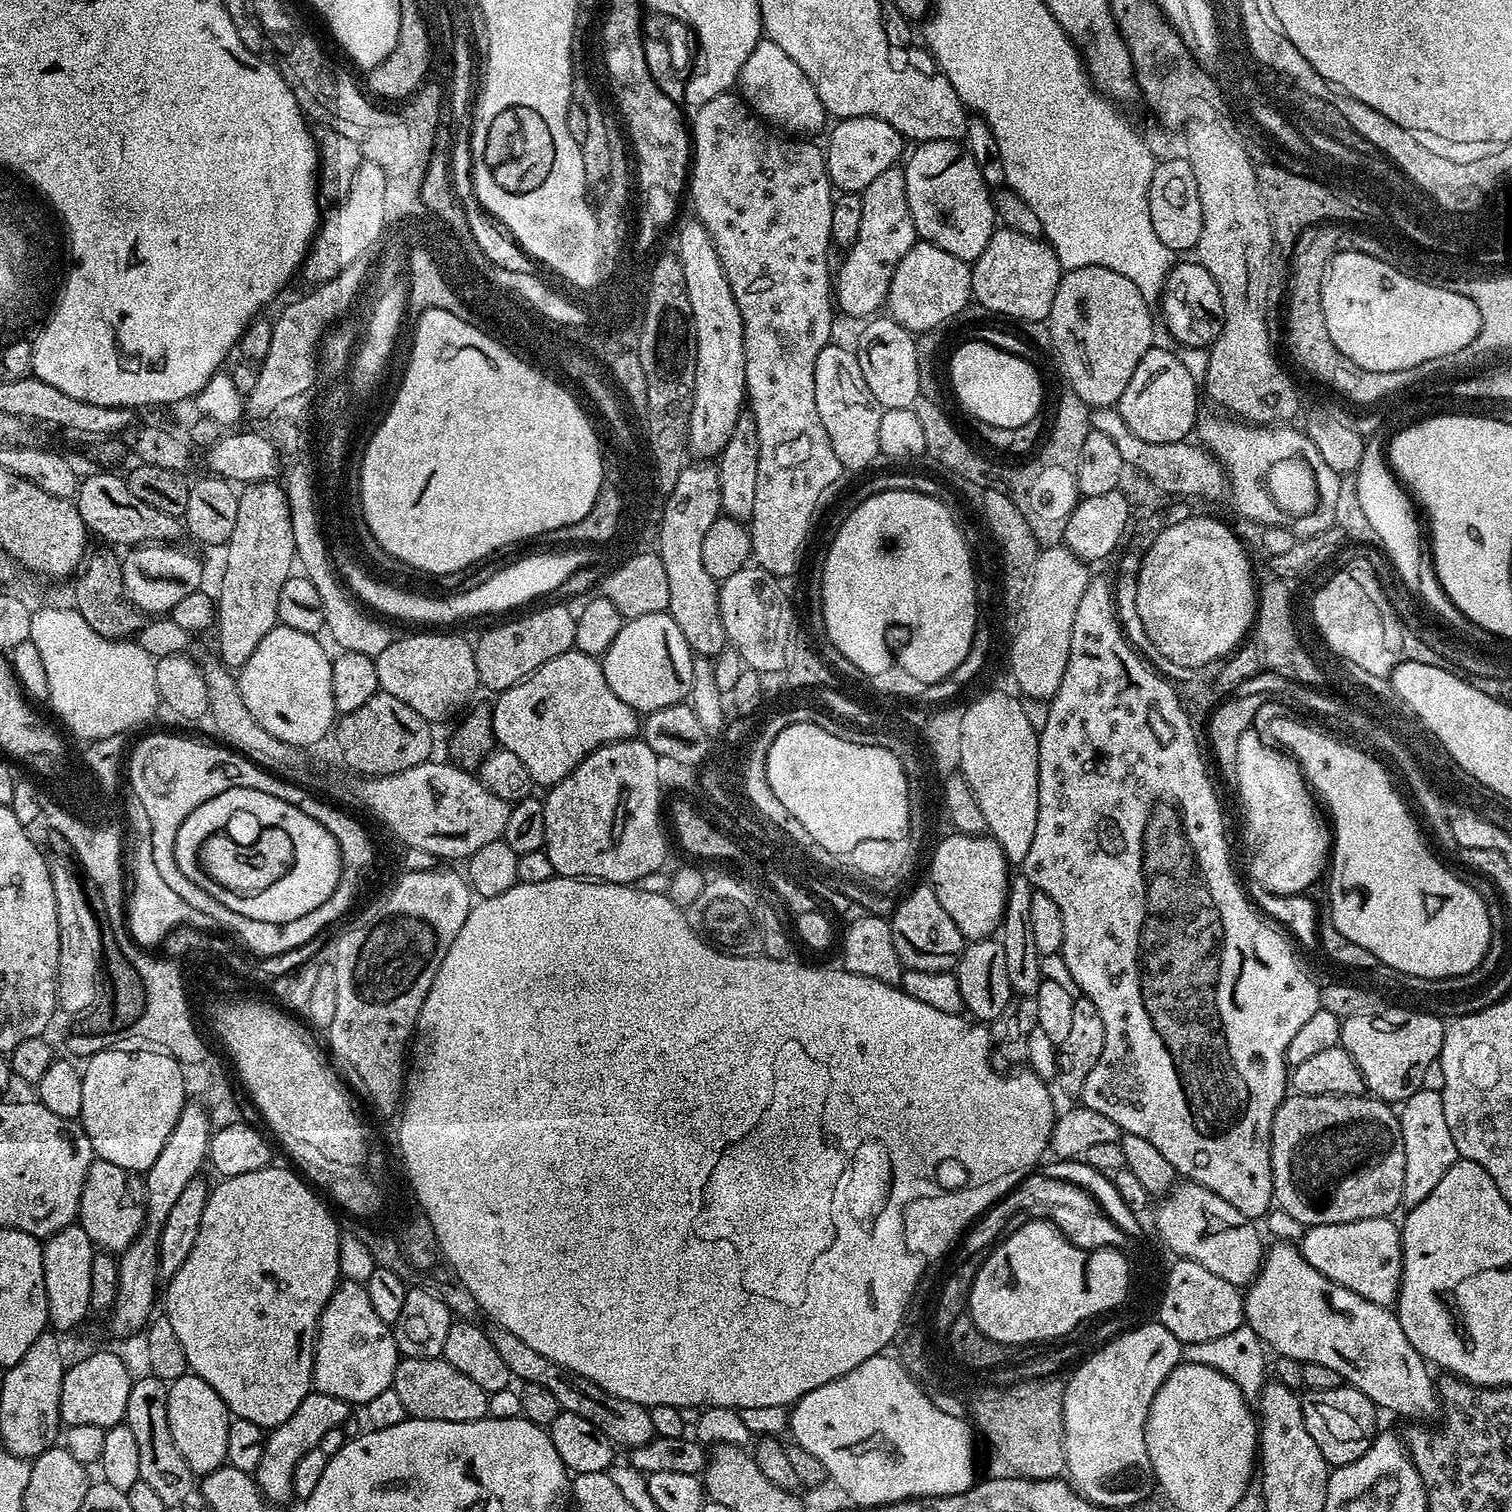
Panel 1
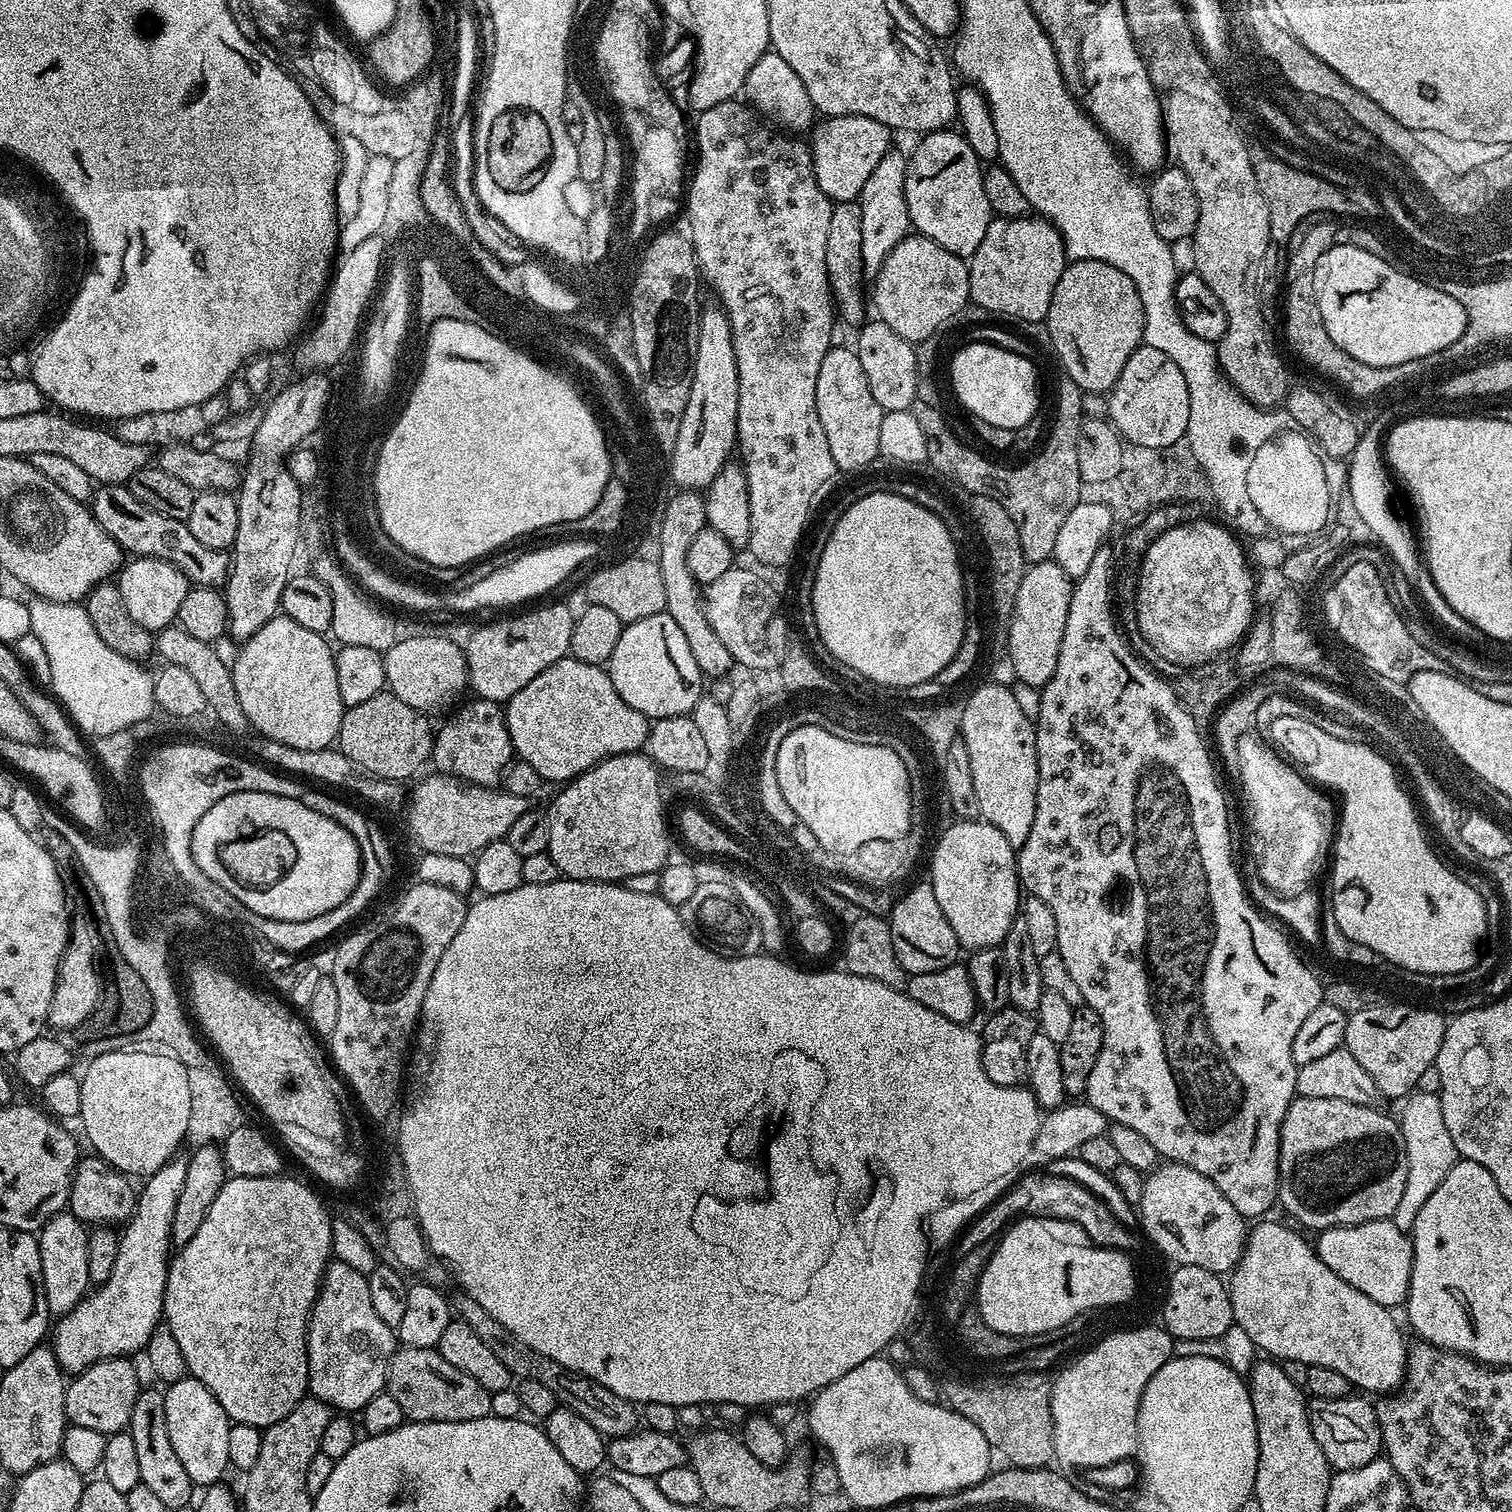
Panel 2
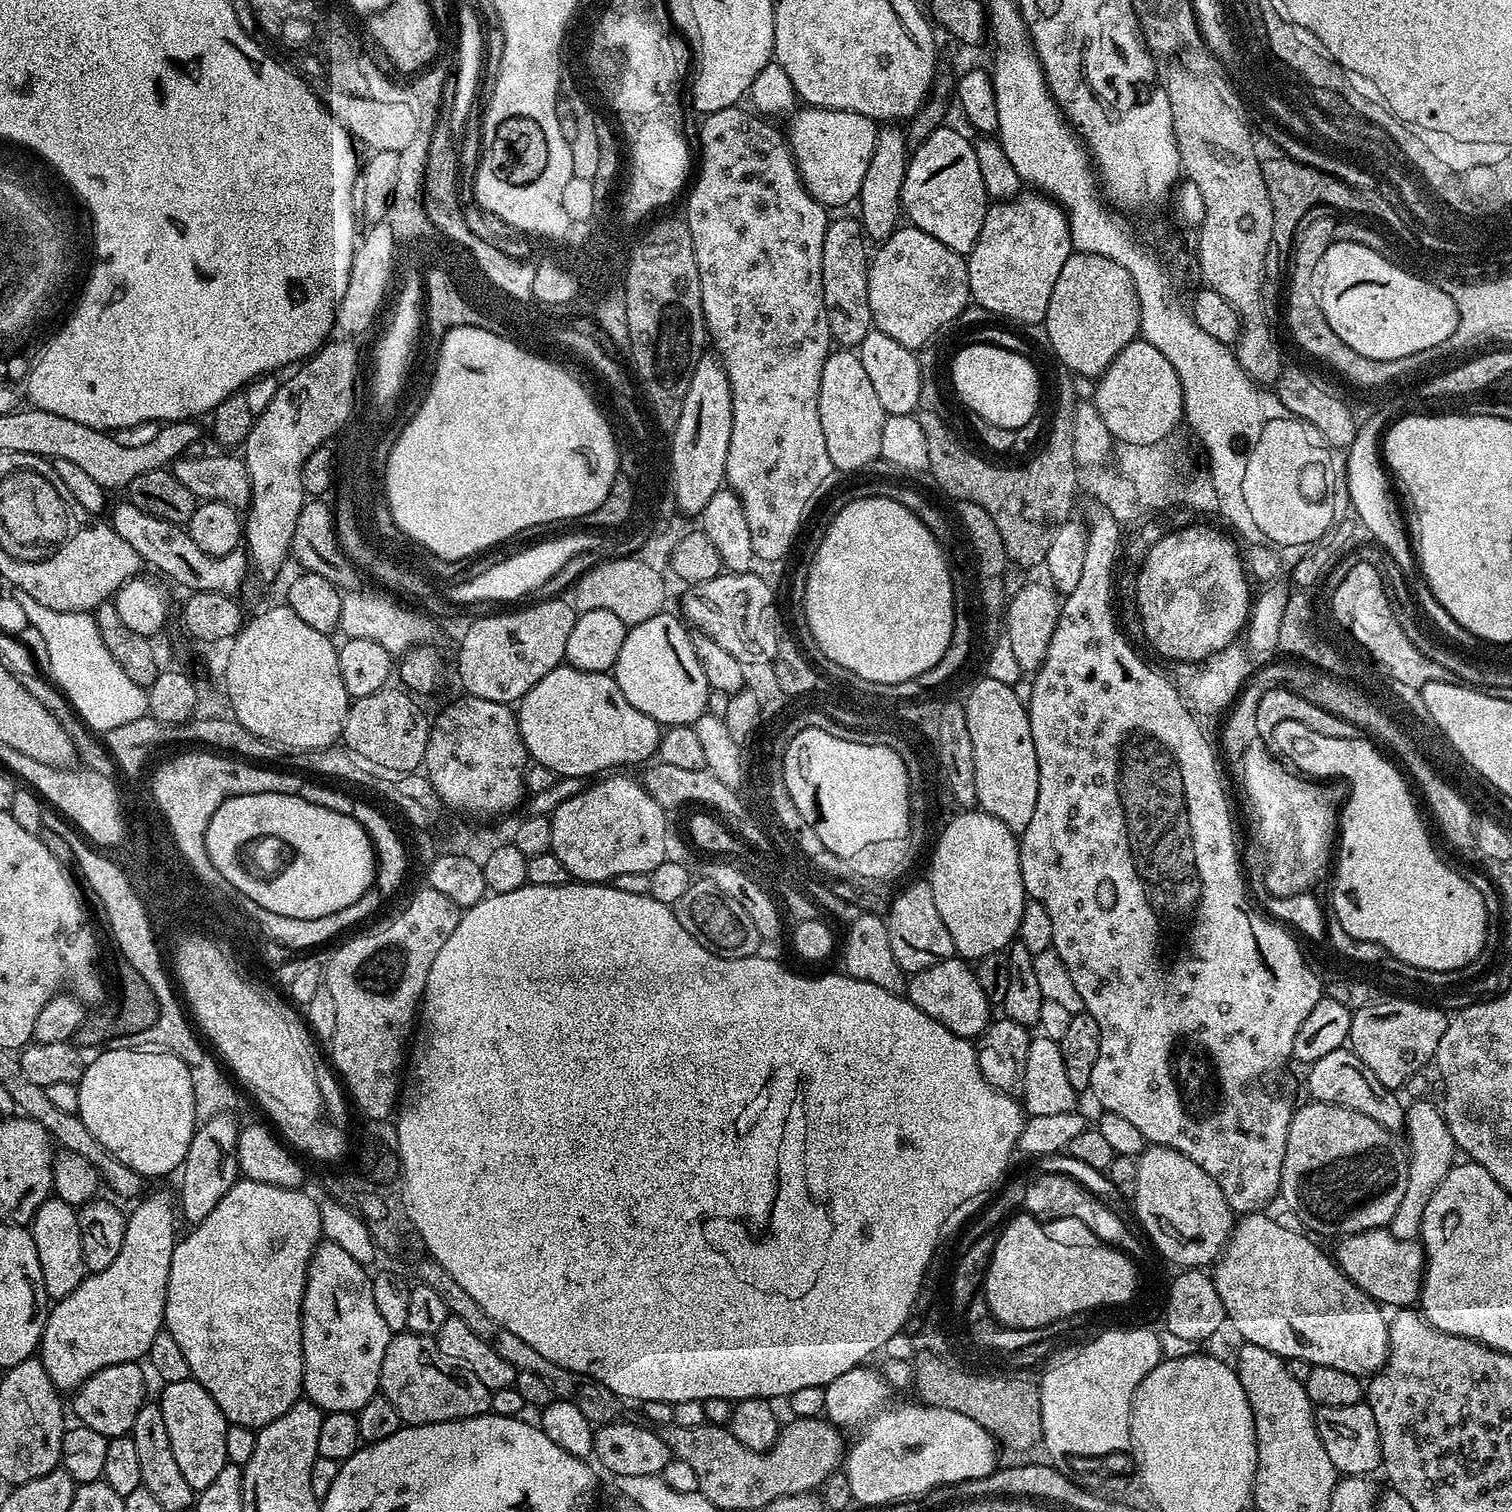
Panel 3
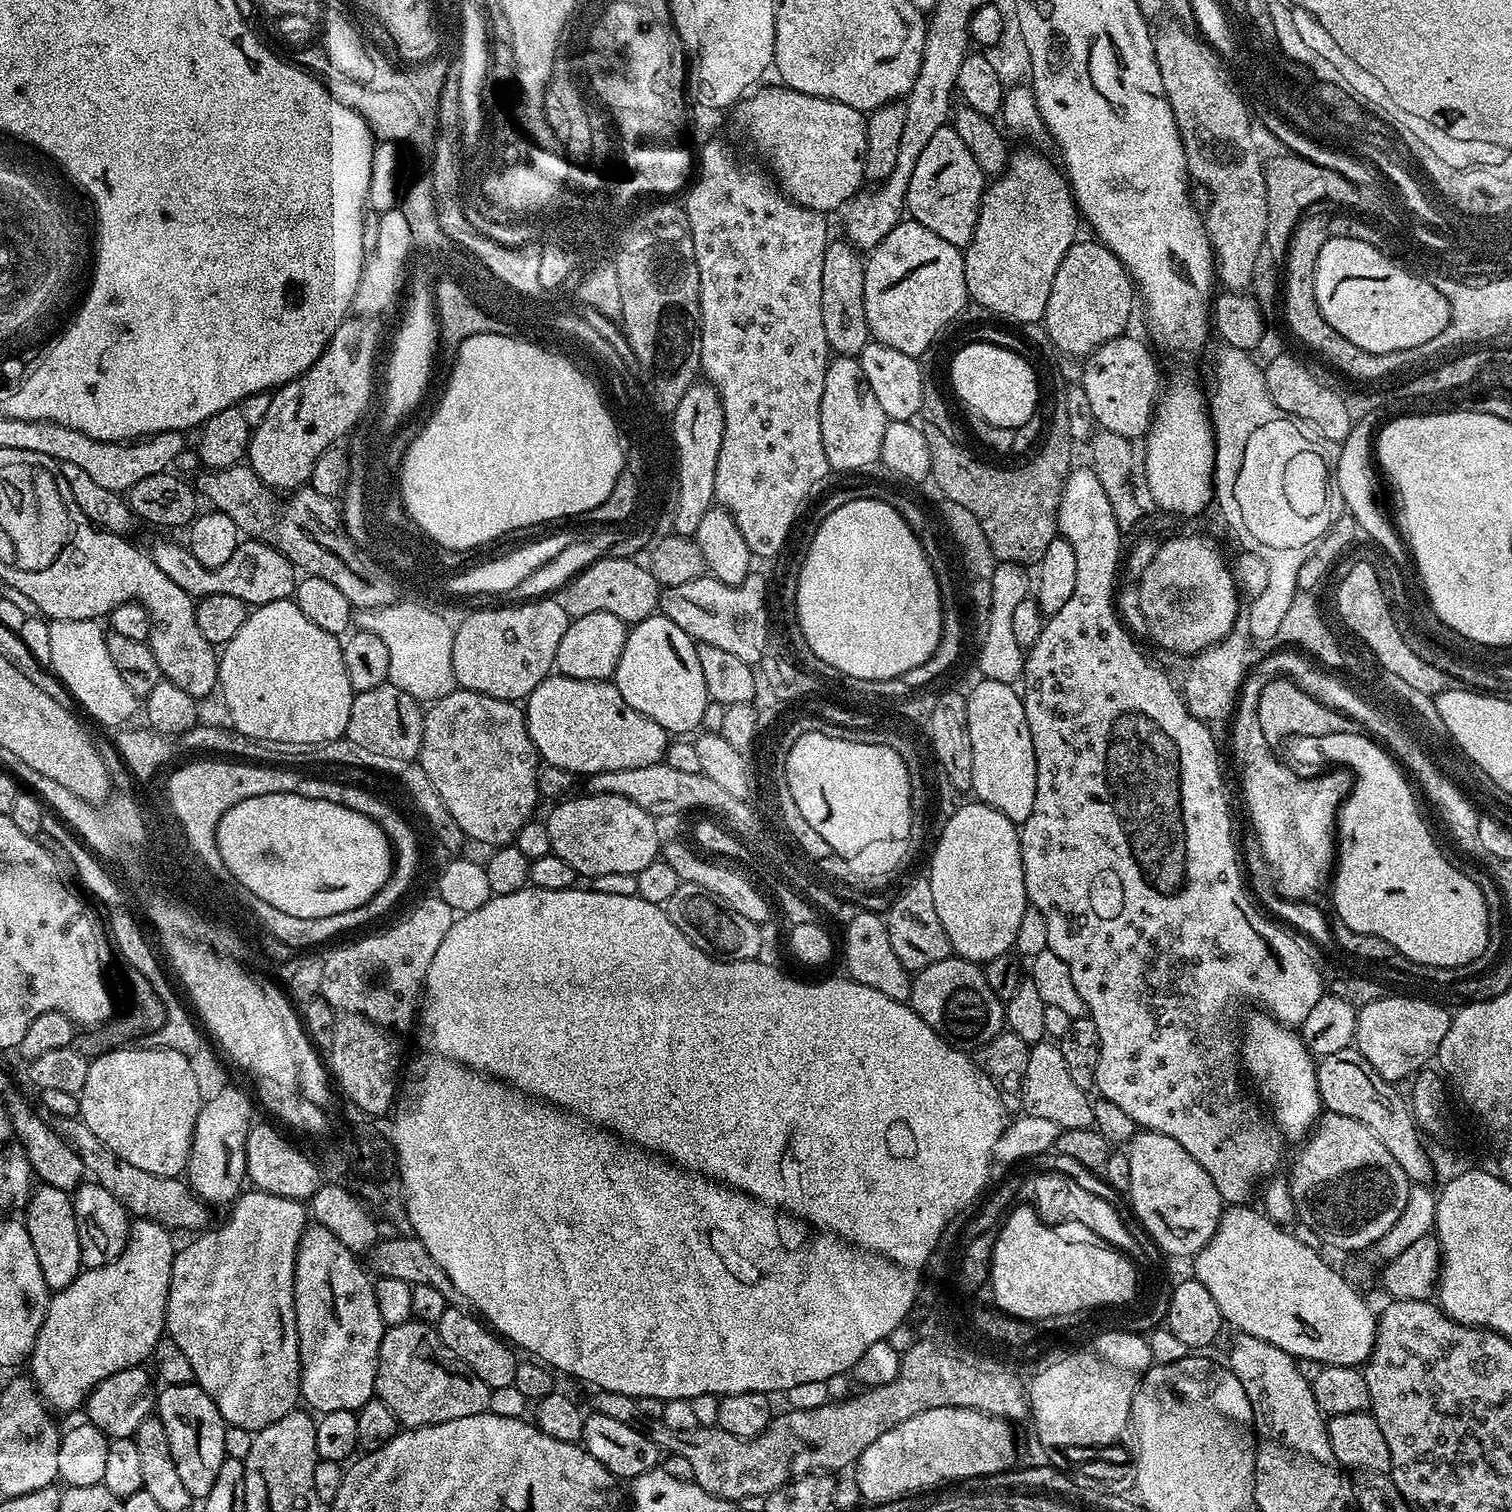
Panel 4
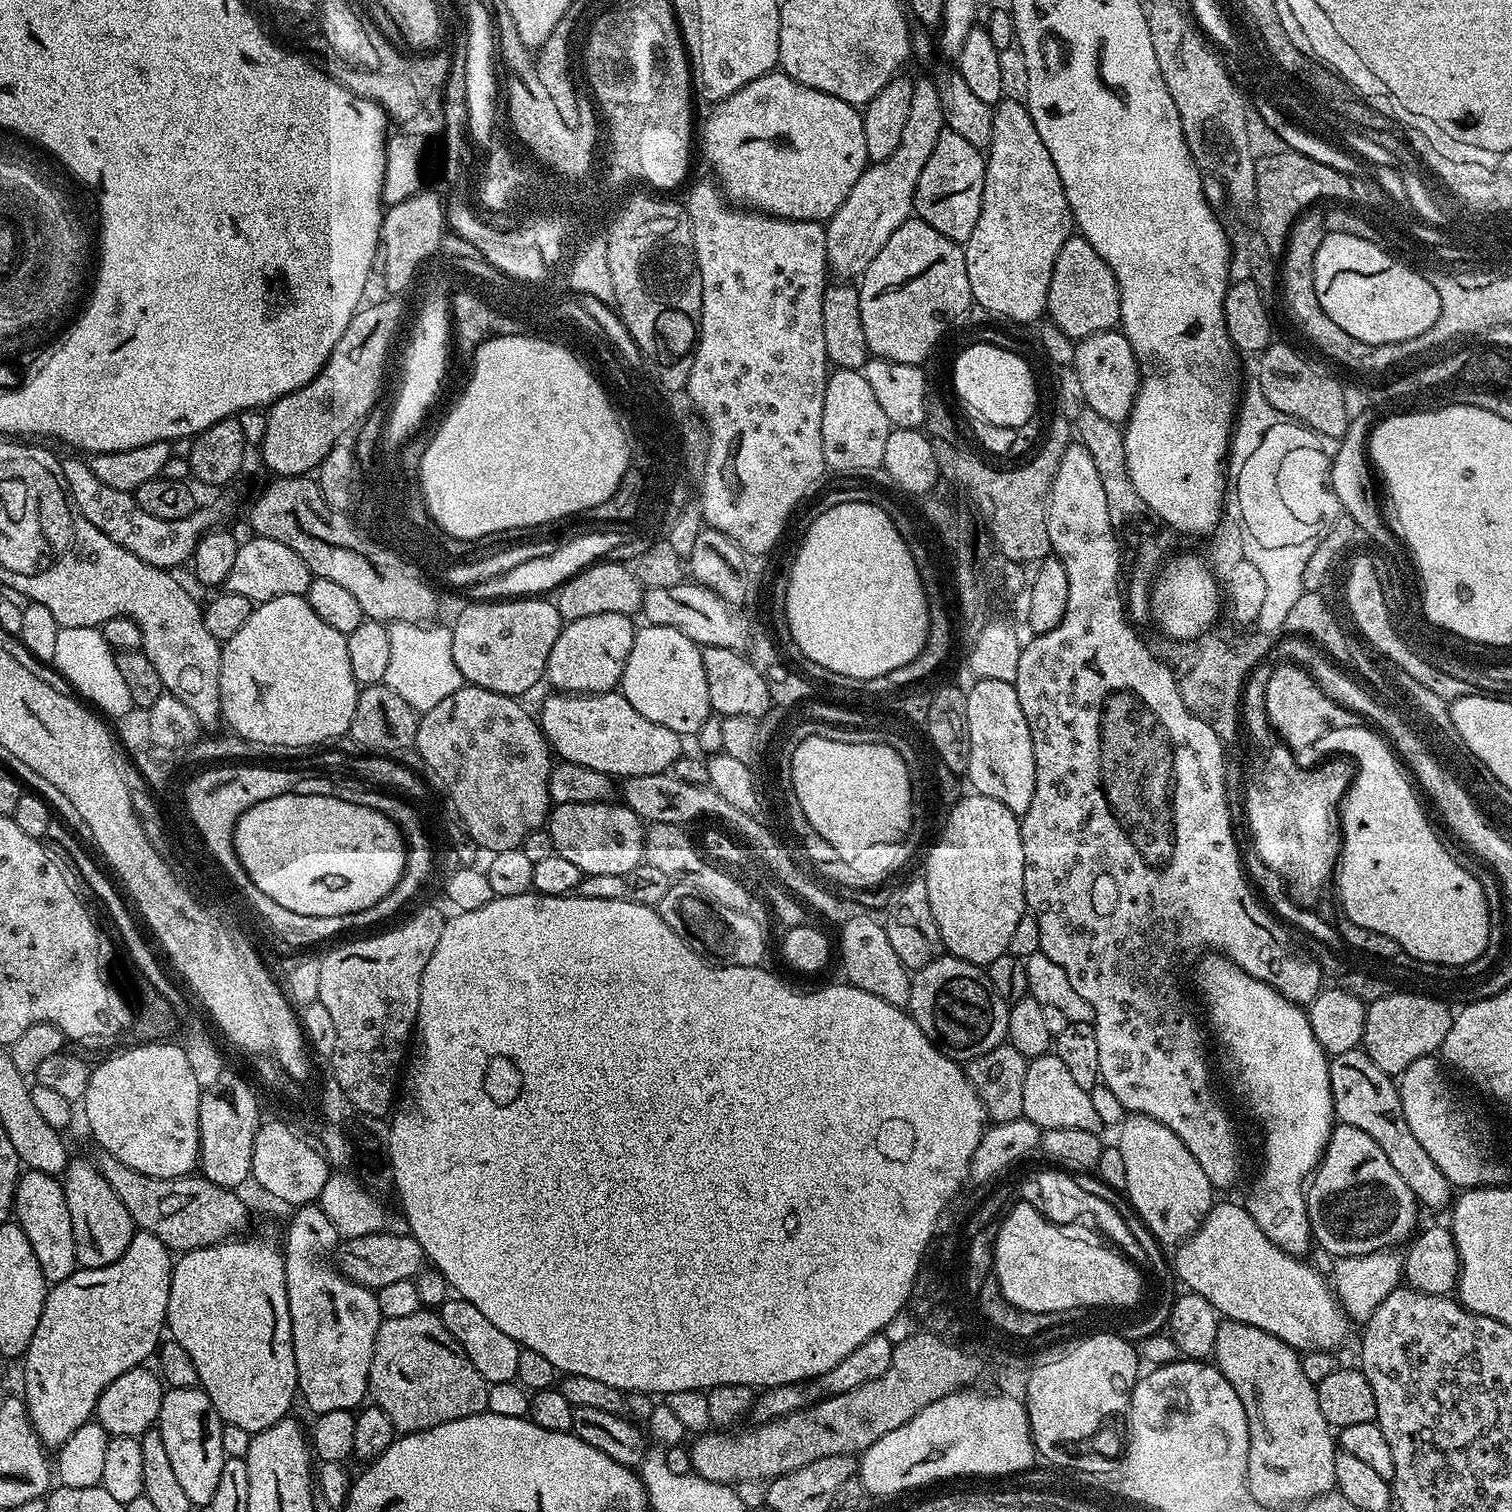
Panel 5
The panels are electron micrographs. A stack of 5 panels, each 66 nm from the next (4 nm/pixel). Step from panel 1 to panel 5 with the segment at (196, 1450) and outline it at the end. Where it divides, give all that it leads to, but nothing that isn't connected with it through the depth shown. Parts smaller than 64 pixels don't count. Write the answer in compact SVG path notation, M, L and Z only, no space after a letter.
M168 1388L165 1391L158 1431L162 1434L162 1443L166 1445L166 1454L170 1457L174 1474L194 1506L211 1505L214 1498L214 1489L218 1486L226 1459L222 1450L224 1425L203 1388Z

